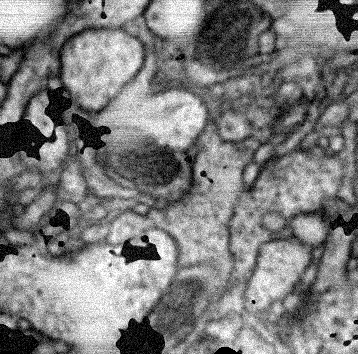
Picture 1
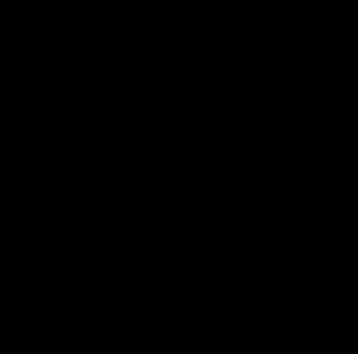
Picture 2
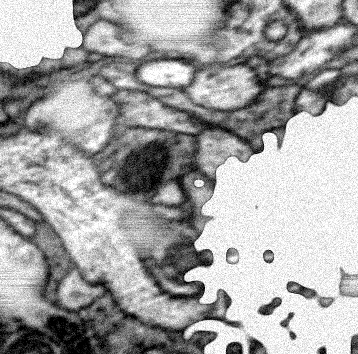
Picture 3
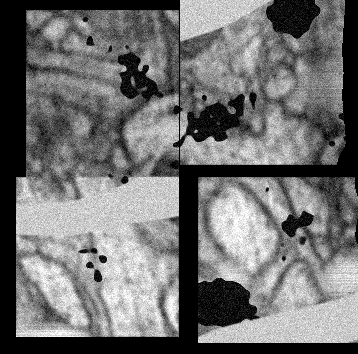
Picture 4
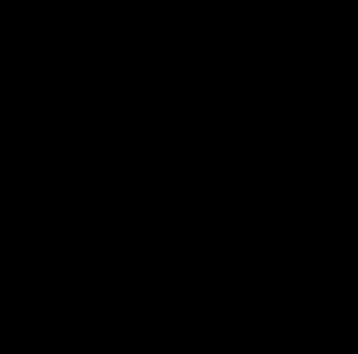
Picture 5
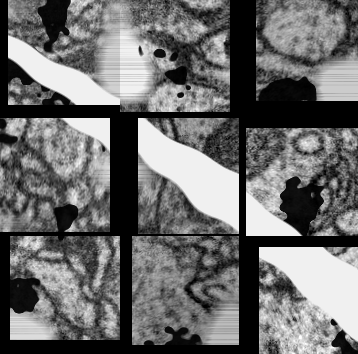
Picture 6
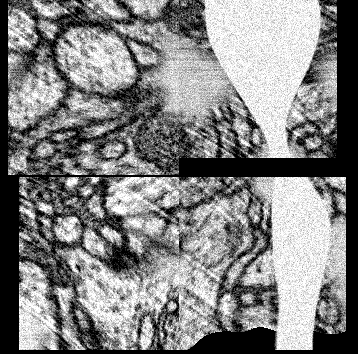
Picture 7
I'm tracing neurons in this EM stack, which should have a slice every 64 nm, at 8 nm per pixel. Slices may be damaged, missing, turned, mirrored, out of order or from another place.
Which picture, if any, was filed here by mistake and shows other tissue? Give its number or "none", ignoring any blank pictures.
3

